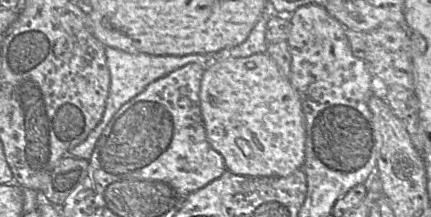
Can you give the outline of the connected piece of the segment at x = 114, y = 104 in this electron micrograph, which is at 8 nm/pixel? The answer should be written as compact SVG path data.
M105 47L105 54L107 58L107 64L110 72L111 82L109 88L109 94L106 101L105 111L100 123L95 129L89 134L85 141L70 150L69 154L89 160L94 147L100 138L103 130L115 115L115 113L123 106L126 102L131 100L133 97L141 93L150 83L157 79L168 75L169 73L185 66L189 63L197 63L204 67L204 64L210 62L211 53L209 54L189 54L183 56L175 55L152 55L147 53L132 54L119 50L114 47Z

